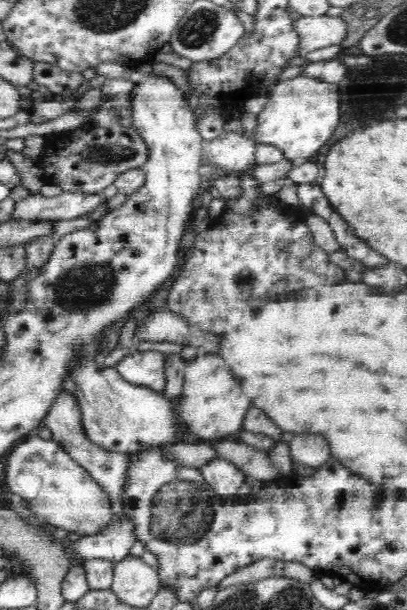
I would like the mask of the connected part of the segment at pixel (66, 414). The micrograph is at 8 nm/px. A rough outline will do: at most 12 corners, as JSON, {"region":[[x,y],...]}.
{"region":[[63,390],[42,426],[105,488],[113,509],[134,454],[90,443],[77,398]]}

